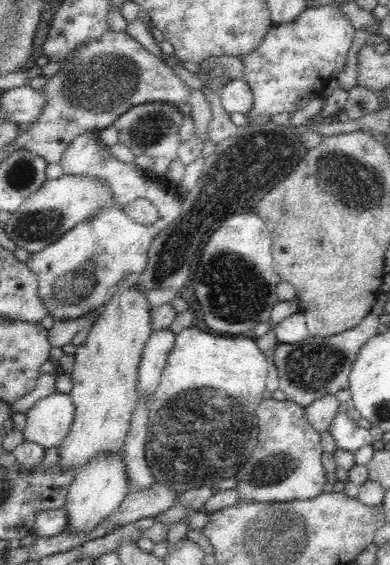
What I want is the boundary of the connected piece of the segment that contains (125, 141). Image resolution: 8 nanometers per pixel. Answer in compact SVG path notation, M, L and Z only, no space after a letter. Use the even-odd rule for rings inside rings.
M150 102L134 106L120 114L114 126L119 132L119 143L128 147L135 156L145 154L151 156L153 164L150 169L154 173L165 175L170 162L176 158L176 153L181 144L178 138L180 126L184 115L176 106L163 102Z

